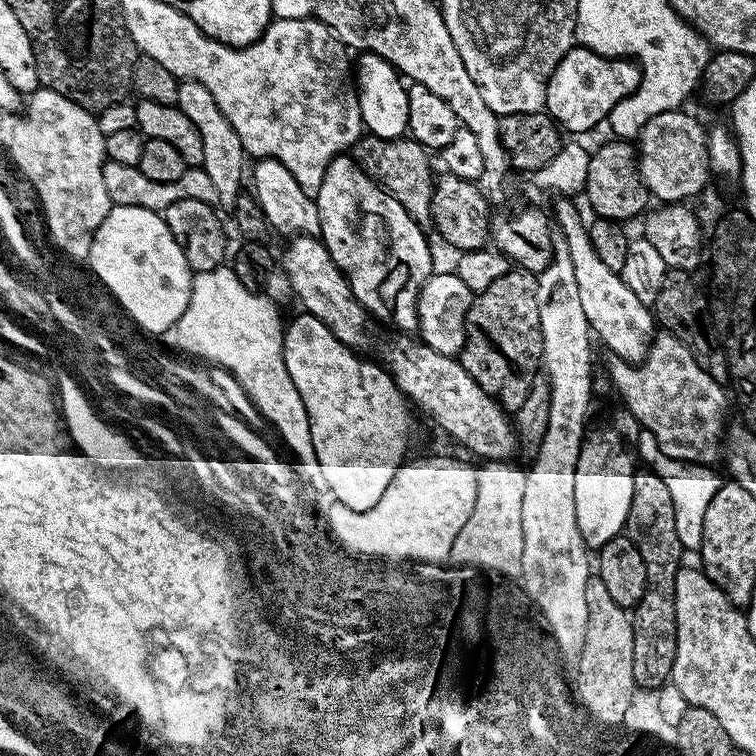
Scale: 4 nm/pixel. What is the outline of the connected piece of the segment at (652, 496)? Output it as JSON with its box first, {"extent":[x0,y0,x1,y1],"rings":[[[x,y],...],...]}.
{"extent":[624,470,682,690],"rings":[[[651,470],[636,472],[634,478],[634,498],[630,498],[630,514],[624,523],[624,532],[638,546],[638,554],[642,554],[642,562],[646,562],[646,594],[636,603],[631,613],[634,626],[634,678],[641,689],[659,690],[669,683],[674,666],[674,654],[678,646],[678,622],[674,606],[674,578],[678,578],[682,561],[682,549],[678,542],[678,530],[674,527],[674,501],[670,499],[670,490],[666,482],[657,472]]]}

